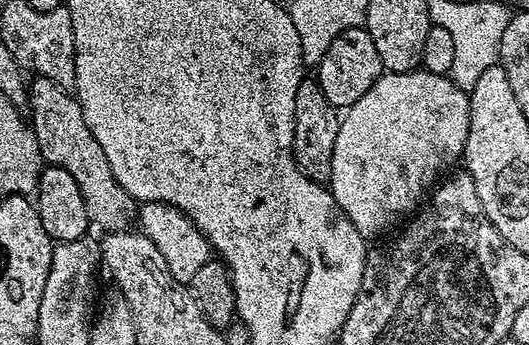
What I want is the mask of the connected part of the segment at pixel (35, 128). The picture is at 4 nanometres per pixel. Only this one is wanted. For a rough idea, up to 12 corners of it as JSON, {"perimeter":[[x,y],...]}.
{"perimeter":[[36,76],[30,127],[45,165],[66,170],[89,225],[129,231],[138,201],[122,190],[82,106]]}

